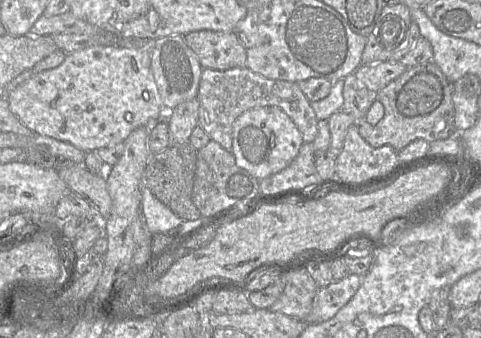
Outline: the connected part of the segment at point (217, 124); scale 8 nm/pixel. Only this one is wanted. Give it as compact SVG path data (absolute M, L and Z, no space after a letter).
M232 68L224 71L203 69L199 90L198 125L212 141L232 152L232 130L235 120L245 111L264 106L277 106L294 122L304 143L313 143L318 135L318 119L309 100L298 83L267 79L248 68Z

